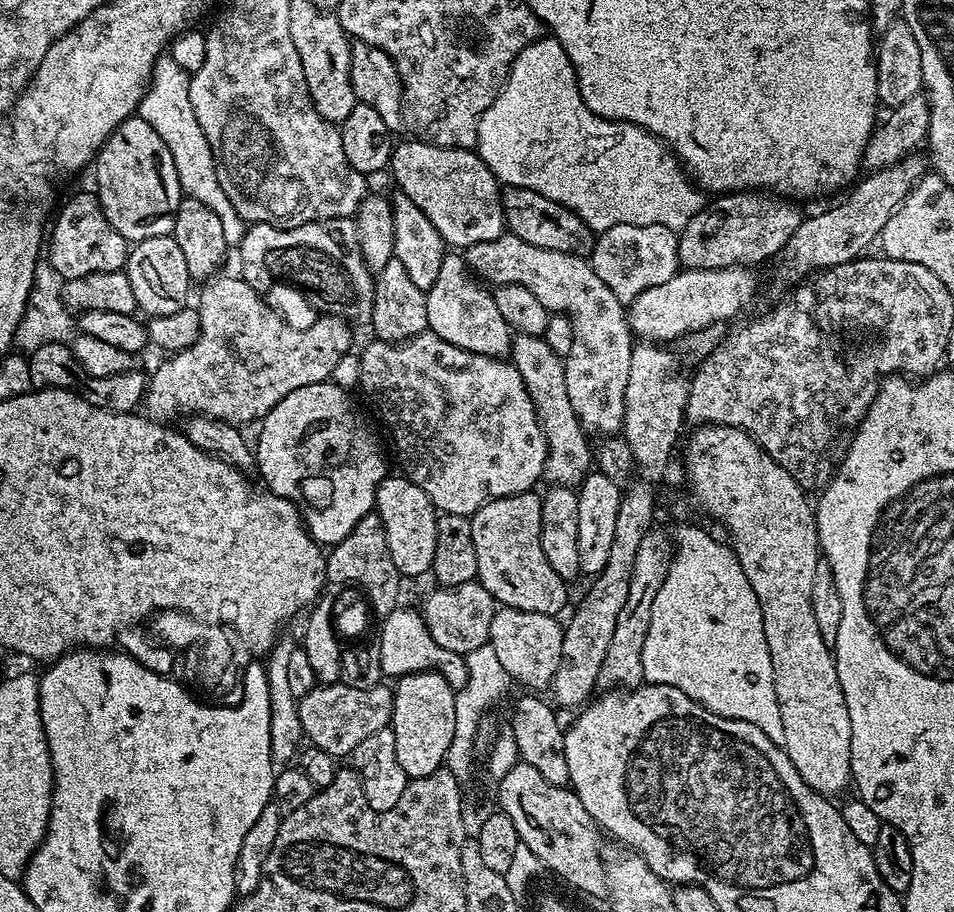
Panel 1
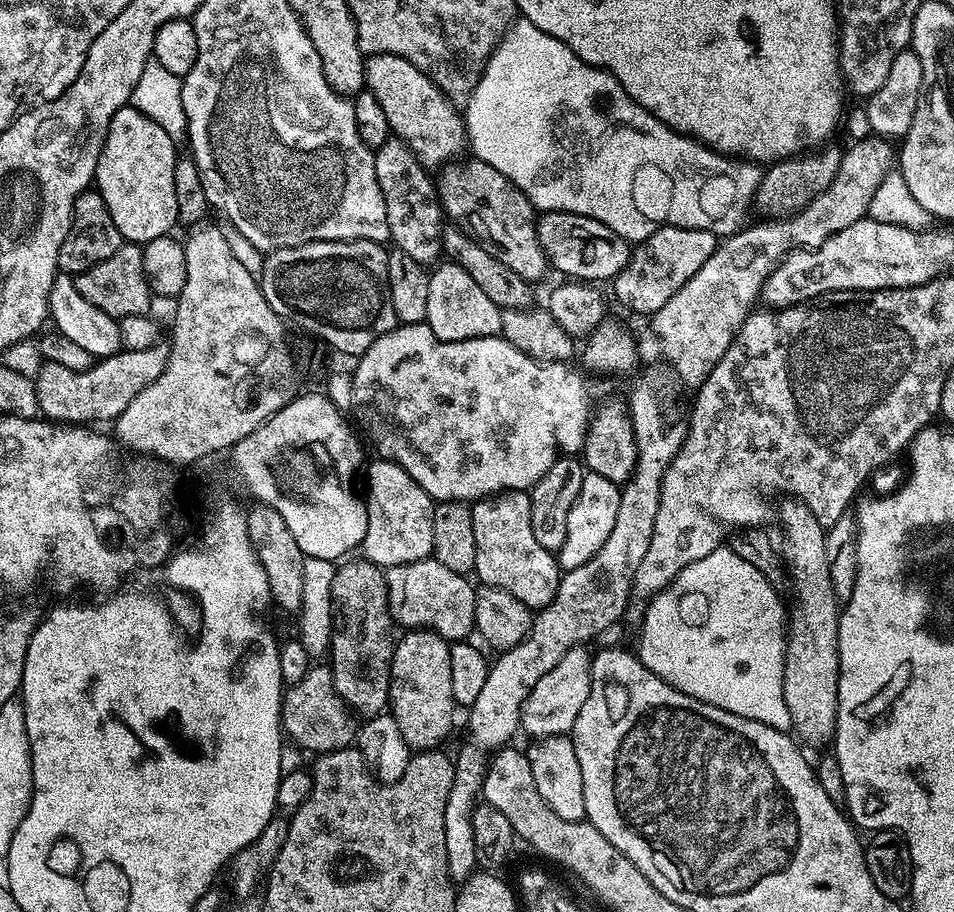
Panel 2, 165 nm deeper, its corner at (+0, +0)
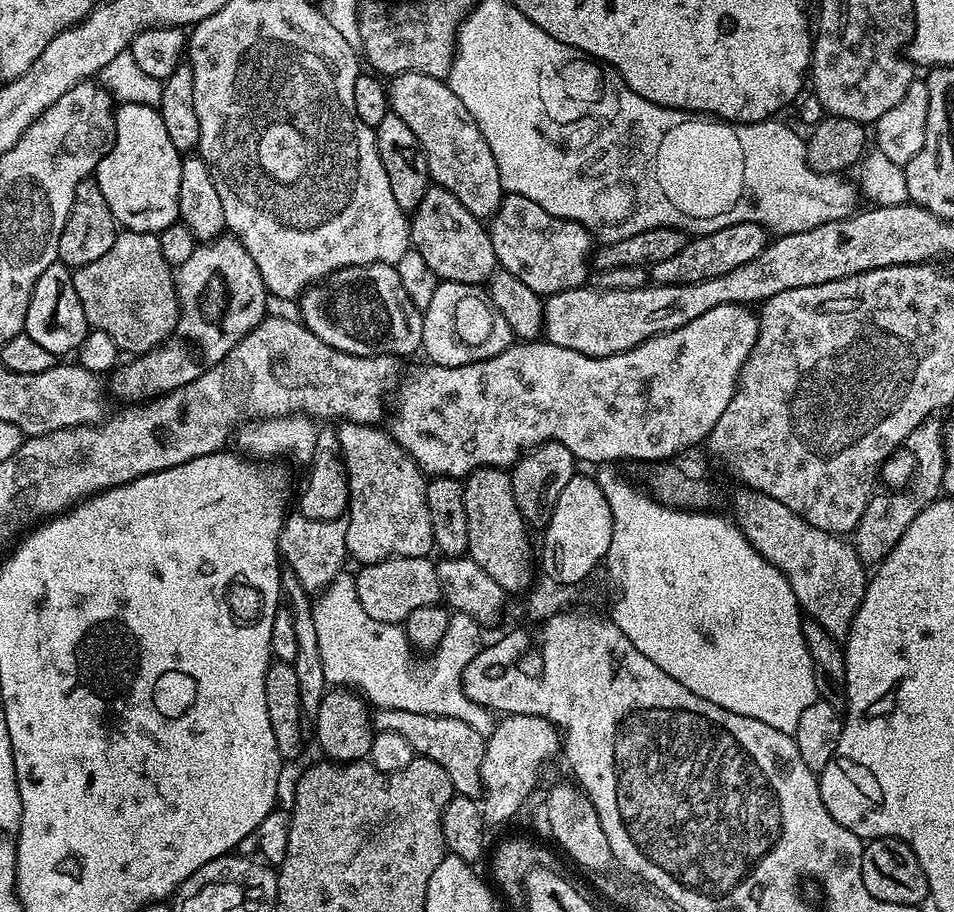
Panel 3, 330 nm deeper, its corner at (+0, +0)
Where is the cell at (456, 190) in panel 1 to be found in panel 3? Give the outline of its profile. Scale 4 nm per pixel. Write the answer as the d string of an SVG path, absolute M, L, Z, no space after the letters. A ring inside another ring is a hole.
M508 194L490 217L487 229L497 265L503 271L514 274L514 278L522 278L522 282L526 282L526 286L530 286L530 290L540 297L547 298L555 292L585 287L590 276L588 264L590 268L594 237L578 222L558 218L522 194Z

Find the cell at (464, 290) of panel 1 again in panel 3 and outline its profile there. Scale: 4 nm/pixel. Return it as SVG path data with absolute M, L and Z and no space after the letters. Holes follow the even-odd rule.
M443 281L434 290L434 299L430 306L422 309L424 325L422 326L422 352L431 363L442 366L466 366L486 358L494 358L502 354L502 350L512 347L514 337L510 326L506 326L506 318L502 318L492 307L491 300L477 285L462 282Z

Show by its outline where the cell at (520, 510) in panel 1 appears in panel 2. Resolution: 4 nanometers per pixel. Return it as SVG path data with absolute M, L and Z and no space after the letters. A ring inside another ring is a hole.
M495 492L471 505L474 546L479 583L506 591L531 610L546 607L558 591L562 569L557 557L534 539L530 526L530 495L523 492Z

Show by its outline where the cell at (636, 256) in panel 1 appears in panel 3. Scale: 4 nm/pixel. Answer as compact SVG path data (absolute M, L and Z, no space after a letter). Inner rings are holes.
M742 222L726 226L717 232L689 239L688 245L678 254L651 265L650 280L654 284L693 284L726 274L738 266L748 264L769 243L770 236L761 224Z

